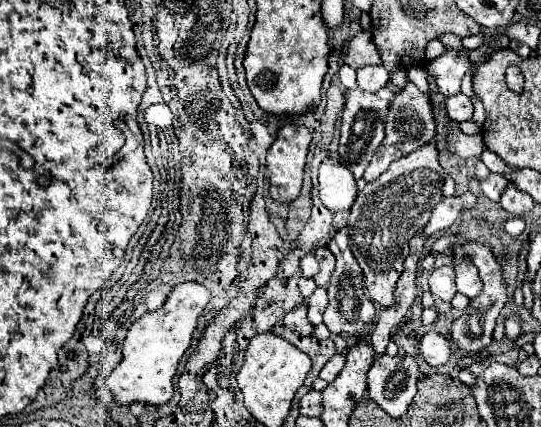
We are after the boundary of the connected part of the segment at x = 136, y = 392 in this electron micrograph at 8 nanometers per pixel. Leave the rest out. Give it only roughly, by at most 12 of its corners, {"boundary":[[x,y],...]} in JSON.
{"boundary":[[175,286],[133,322],[93,394],[165,404],[209,290]]}

